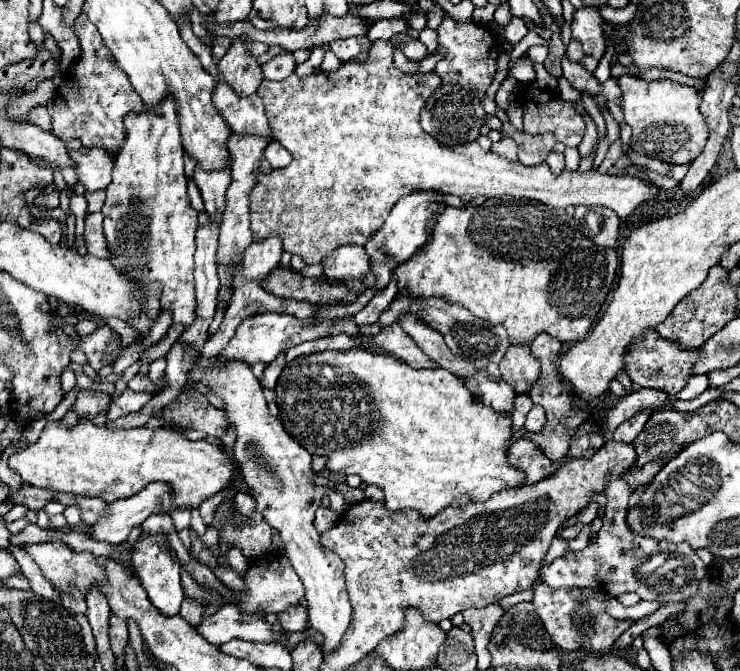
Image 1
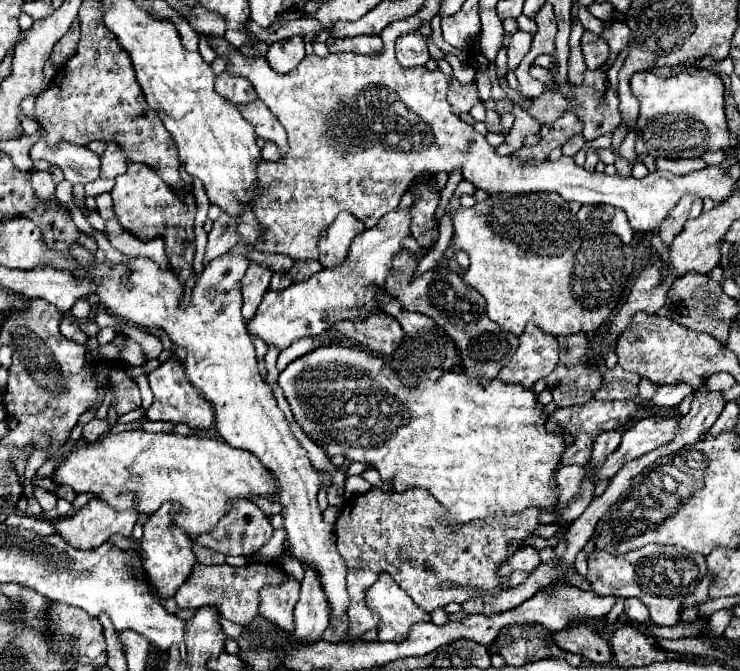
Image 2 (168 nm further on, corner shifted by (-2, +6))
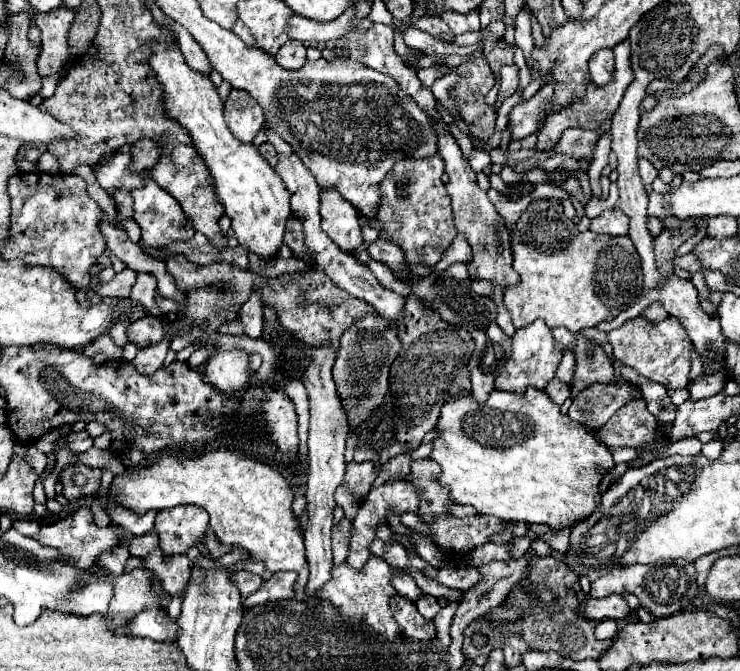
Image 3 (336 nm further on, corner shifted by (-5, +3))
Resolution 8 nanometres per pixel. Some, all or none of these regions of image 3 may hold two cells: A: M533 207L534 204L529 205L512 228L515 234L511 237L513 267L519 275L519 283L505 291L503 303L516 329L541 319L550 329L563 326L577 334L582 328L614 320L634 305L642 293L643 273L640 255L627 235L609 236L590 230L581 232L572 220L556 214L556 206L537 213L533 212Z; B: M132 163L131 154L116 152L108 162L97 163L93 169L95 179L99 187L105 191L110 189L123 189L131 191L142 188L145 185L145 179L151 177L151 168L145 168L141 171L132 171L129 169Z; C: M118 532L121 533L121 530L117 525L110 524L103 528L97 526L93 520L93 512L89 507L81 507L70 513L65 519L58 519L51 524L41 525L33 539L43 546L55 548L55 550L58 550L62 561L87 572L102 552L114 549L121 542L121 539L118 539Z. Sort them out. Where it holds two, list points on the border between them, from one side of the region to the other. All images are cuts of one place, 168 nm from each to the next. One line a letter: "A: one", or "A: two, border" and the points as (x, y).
A: one
B: one
C: one

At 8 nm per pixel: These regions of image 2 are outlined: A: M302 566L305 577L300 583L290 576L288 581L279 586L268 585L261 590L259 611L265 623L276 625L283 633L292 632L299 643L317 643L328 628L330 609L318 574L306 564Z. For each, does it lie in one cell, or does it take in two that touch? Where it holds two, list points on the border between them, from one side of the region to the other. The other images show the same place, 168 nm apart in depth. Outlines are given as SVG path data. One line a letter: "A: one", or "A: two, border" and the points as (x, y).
A: two, border (300, 583), (299, 598), (294, 604), (292, 631)

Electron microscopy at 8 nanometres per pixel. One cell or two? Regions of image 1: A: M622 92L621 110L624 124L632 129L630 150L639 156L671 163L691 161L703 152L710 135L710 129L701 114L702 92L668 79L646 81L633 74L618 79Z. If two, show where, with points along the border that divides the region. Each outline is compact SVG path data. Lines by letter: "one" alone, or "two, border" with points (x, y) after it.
A: one

